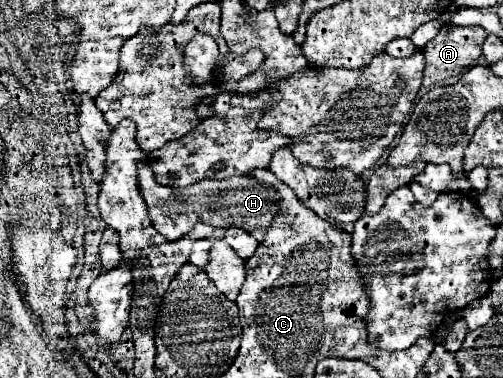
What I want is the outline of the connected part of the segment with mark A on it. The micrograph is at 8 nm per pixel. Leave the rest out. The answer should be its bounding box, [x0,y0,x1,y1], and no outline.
[424,25,487,87]

